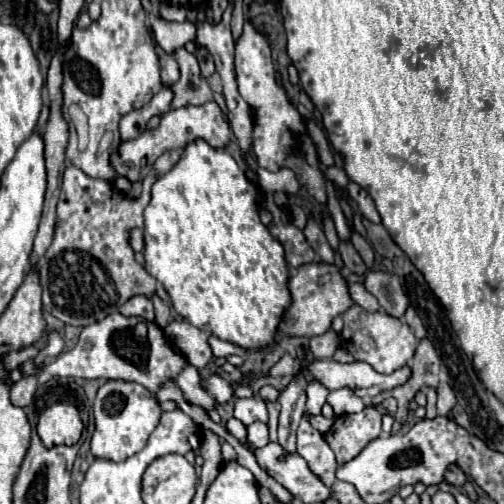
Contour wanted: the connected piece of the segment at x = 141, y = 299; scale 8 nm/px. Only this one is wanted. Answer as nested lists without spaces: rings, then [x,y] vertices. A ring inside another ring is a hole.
[[[133,296],[131,300],[127,300],[127,304],[123,304],[123,306],[119,308],[119,312],[121,312],[123,316],[141,316],[141,318],[145,318],[145,320],[149,320],[149,322],[155,320],[153,304],[151,304],[151,300],[145,298],[145,296]]]

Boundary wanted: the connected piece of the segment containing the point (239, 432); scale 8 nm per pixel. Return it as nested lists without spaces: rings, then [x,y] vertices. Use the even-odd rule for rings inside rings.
[[[231,418],[229,422],[227,422],[227,430],[229,430],[229,434],[233,434],[241,444],[247,444],[245,442],[245,436],[247,436],[247,428],[239,422],[239,420],[235,420],[235,418]]]

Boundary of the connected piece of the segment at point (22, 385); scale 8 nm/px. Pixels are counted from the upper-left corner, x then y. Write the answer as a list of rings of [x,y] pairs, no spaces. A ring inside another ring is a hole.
[[[35,376],[21,378],[17,384],[11,386],[11,404],[25,408],[31,402],[35,390],[37,390],[37,378]]]

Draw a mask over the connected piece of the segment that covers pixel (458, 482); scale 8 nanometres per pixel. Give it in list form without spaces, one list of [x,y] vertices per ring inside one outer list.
[[[451,464],[451,466],[447,468],[447,472],[445,472],[445,480],[447,480],[449,484],[453,484],[453,486],[463,486],[463,482],[467,480],[467,476],[465,476],[455,464]]]

